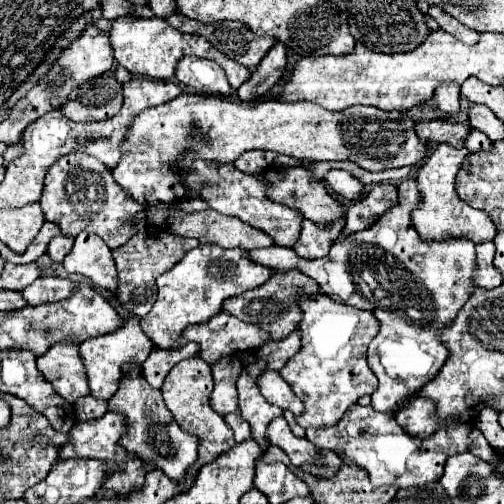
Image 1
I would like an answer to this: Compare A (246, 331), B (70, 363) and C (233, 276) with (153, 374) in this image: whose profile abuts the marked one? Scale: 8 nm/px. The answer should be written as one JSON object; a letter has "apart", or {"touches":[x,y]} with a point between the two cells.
{"A":{"touches":[186,344]},"B":"apart","C":{"touches":[163,348]}}

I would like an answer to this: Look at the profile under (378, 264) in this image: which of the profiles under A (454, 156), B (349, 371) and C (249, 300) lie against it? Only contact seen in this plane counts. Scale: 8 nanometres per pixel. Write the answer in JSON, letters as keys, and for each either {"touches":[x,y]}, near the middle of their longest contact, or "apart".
{"A":{"touches":[419,233]},"B":{"touches":[371,339]},"C":{"touches":[303,274]}}

